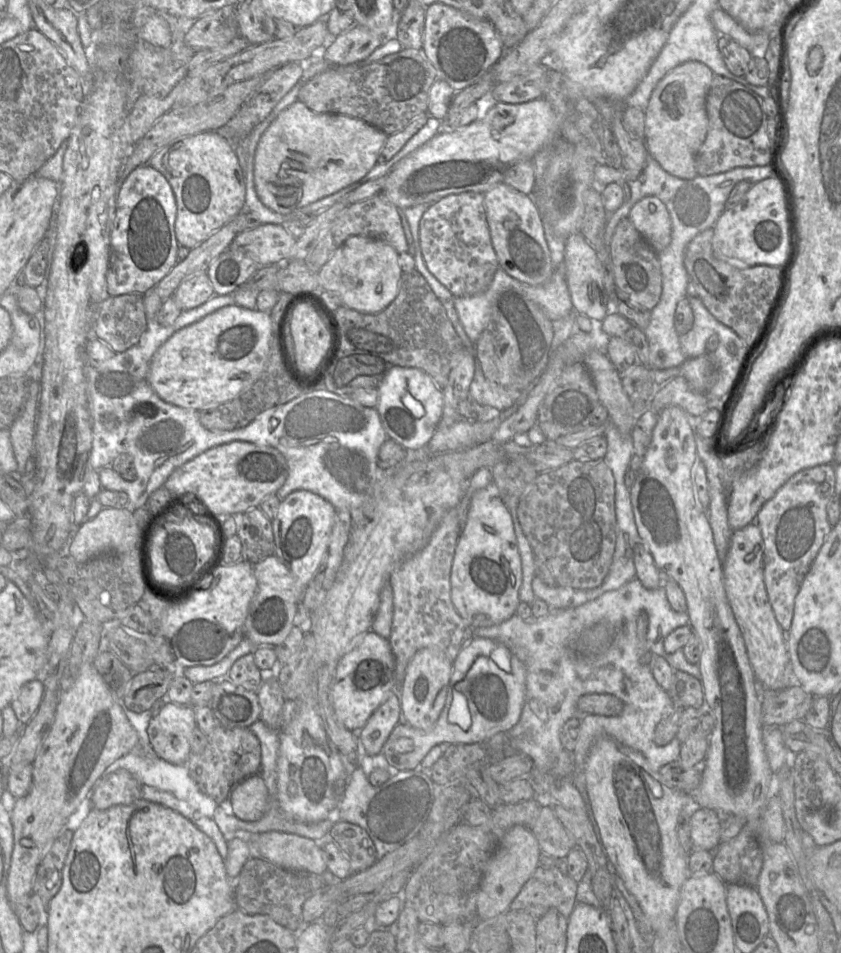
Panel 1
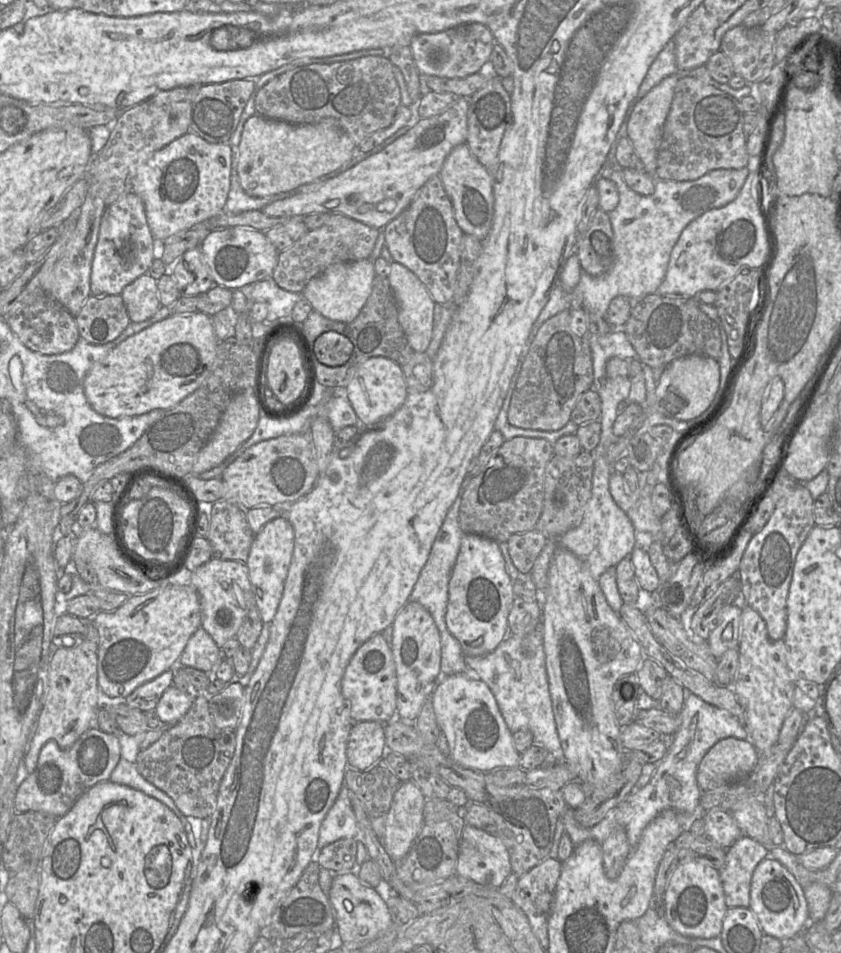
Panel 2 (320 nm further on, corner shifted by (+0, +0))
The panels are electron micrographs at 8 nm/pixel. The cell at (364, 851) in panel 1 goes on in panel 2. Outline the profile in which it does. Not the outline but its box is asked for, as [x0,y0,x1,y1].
[317,838,357,871]

